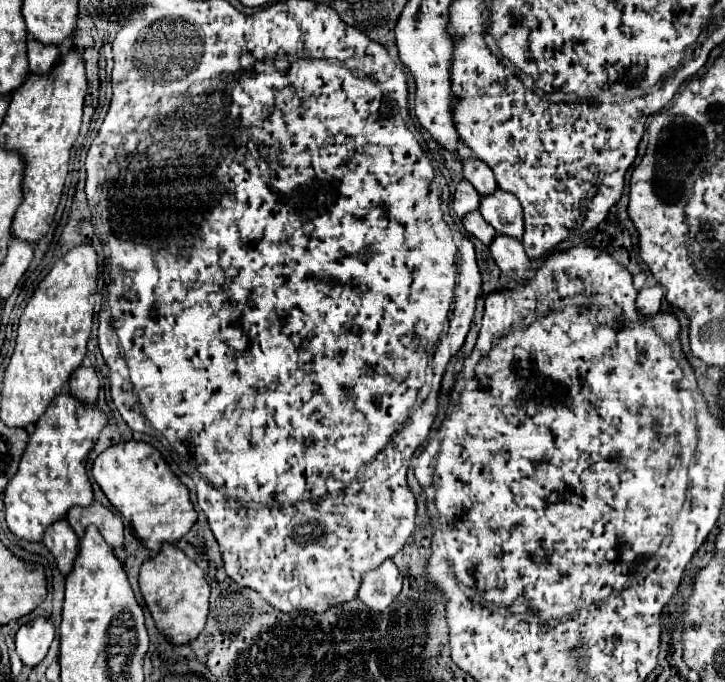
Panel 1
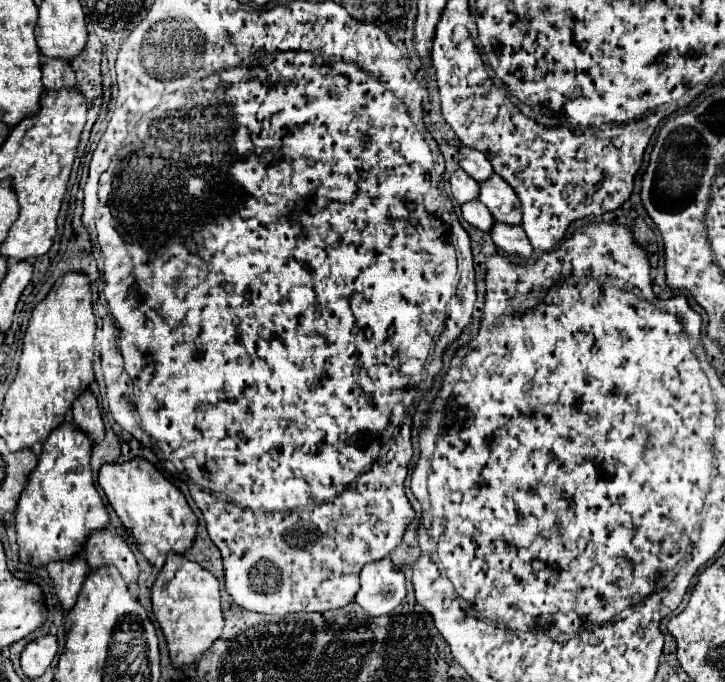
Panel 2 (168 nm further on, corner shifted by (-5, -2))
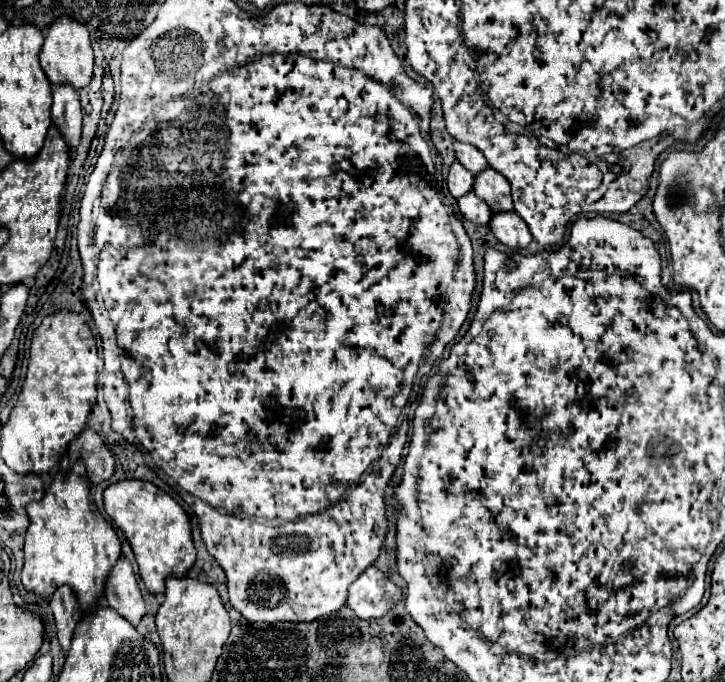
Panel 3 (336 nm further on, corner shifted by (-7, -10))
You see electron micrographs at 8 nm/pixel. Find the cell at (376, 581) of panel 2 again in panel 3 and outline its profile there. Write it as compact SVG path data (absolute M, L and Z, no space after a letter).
M368 566L348 590L346 606L362 620L382 618L402 600L402 592L376 566Z

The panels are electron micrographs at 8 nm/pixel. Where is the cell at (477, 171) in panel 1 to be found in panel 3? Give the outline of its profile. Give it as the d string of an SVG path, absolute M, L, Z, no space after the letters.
M454 140L454 146L452 146L452 148L454 148L456 158L460 160L460 164L464 164L472 174L480 174L480 172L488 166L484 154L482 154L476 146L464 144L464 142L456 142L456 140Z

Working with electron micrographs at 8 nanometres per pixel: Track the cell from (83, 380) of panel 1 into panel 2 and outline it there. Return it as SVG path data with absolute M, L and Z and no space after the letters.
M84 390L72 406L74 422L86 430L86 434L92 438L92 442L102 442L104 438L104 424L102 424L102 412L98 406L96 396L90 390Z

